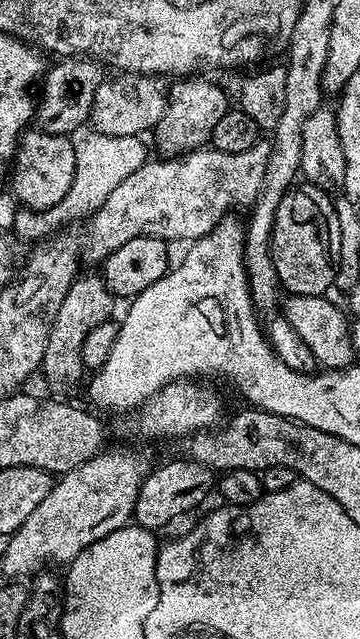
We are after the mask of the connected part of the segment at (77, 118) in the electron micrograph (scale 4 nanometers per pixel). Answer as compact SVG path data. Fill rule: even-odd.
M65 57L57 60L55 63L57 65L53 69L51 66L43 74L42 86L44 85L44 90L41 93L39 90L38 93L38 104L34 109L34 121L38 128L47 133L71 135L75 129L89 124L92 108L94 107L94 91L98 91L100 84L106 80L106 73L103 73L105 70L102 68L101 62L91 57Z

